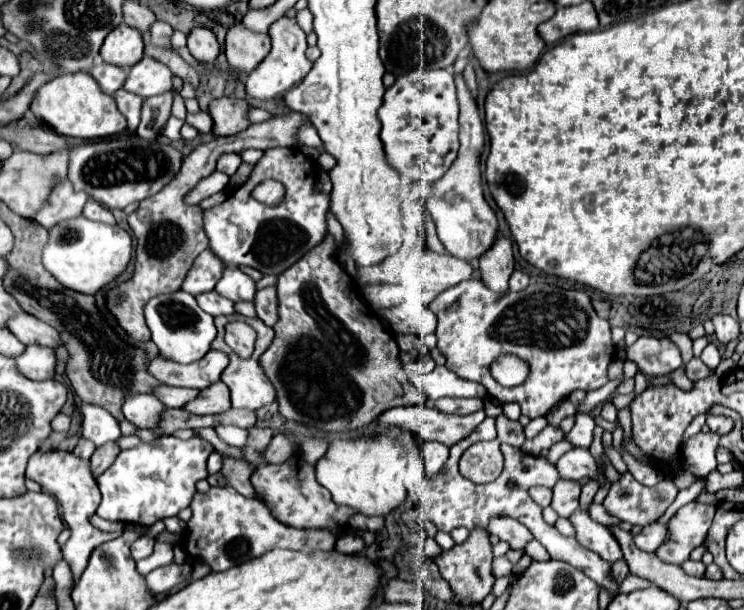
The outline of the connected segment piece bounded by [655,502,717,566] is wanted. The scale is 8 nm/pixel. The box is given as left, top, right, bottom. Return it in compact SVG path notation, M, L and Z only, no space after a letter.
M689 502L677 510L667 522L667 540L655 550L659 560L681 566L689 560L689 554L705 542L715 516L715 504Z

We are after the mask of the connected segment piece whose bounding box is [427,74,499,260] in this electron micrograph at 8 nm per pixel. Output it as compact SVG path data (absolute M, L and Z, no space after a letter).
M455 74L455 84L457 84L457 100L459 100L459 156L455 164L449 168L449 172L437 180L433 186L429 186L429 196L427 196L427 208L429 214L437 226L437 234L445 250L461 260L473 260L481 258L497 238L497 216L489 208L489 204L483 198L483 188L481 188L481 172L479 172L479 154L485 146L485 134L483 134L483 124L481 116L477 110L477 104L465 84L463 74Z

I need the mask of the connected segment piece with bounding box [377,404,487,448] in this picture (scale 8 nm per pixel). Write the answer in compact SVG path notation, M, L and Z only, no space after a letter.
M429 404L421 406L405 406L391 408L377 418L381 426L395 426L401 430L409 430L421 440L437 440L445 446L455 446L459 440L467 438L471 430L475 430L487 414L483 410L471 416L443 416Z

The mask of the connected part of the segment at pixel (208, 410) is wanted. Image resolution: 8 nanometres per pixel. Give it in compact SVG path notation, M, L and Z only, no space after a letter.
M215 382L209 388L201 390L195 400L183 406L183 410L191 414L219 414L231 408L229 388L223 382Z

